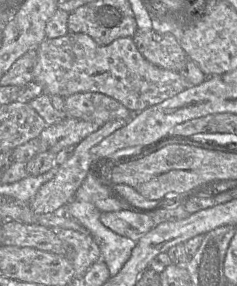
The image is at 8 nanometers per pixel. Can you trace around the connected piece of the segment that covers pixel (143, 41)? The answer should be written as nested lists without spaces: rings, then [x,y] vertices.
[[[137,29],[134,43],[142,56],[150,63],[163,69],[180,72],[187,61],[186,53],[171,33],[158,33],[153,29]]]

